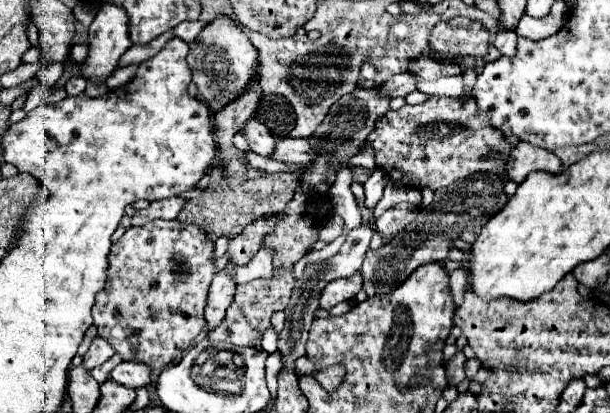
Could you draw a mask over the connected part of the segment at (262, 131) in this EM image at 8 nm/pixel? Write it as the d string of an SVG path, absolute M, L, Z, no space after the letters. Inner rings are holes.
M251 119L249 125L241 127L239 135L243 135L247 139L249 149L257 155L269 155L275 147L275 139L271 137L271 131L257 119Z

